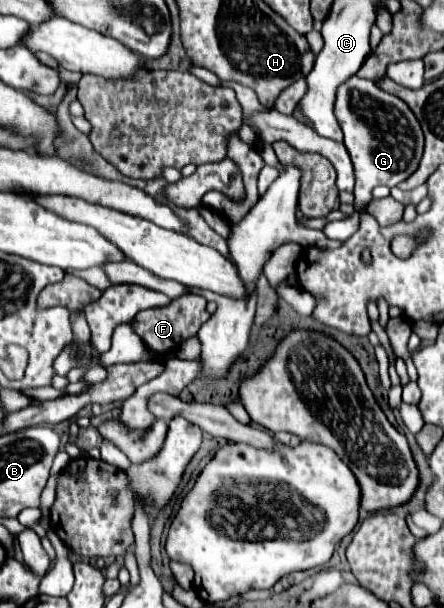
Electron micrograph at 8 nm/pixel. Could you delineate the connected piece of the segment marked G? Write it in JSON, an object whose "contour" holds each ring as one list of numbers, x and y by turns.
{"contour":[[353,75,337,91,335,117,345,135,345,147,355,167,355,213,361,213,373,199,373,187,395,187,415,173,423,155,423,131,413,111,395,95,385,93,373,81]]}

